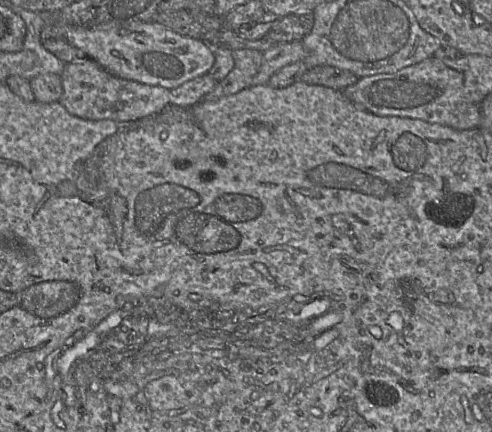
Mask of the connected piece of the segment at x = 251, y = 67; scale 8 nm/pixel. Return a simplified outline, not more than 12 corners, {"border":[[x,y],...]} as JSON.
{"border":[[233,50],[233,69],[202,100],[215,101],[251,86],[263,53]]}

